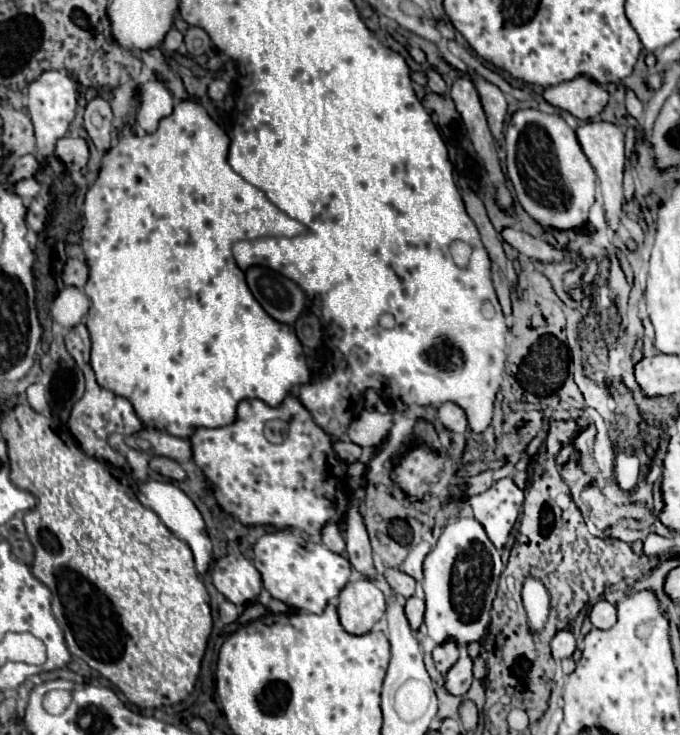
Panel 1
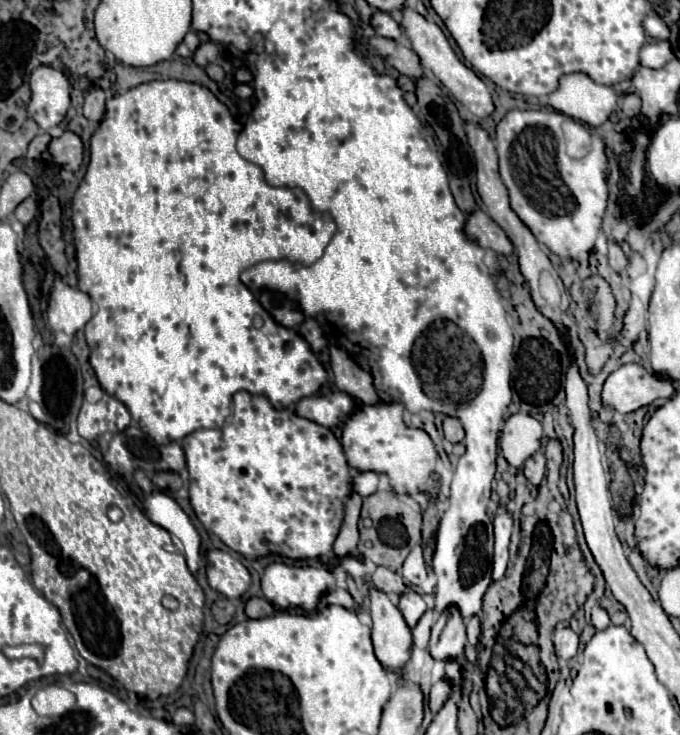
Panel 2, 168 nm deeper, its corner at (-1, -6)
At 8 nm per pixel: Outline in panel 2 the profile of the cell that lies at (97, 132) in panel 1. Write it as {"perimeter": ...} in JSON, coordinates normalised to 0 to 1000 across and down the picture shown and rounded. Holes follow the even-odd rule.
{"perimeter":[[[137,117],[128,122],[125,141],[122,141],[122,155],[137,163],[137,169],[146,169],[151,155],[154,155],[154,125],[146,117]]]}

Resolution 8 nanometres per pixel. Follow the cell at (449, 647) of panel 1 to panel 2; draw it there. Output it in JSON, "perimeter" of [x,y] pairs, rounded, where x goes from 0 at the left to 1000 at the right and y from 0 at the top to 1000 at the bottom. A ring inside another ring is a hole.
{"perimeter":[[[657,827],[657,833],[649,833],[637,857],[634,857],[634,873],[631,887],[643,898],[660,898],[681,893],[687,876],[684,865],[684,849],[681,838],[669,833],[669,827]]]}

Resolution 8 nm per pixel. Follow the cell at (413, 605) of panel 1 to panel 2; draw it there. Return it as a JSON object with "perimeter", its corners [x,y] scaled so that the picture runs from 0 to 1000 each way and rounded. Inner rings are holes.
{"perimeter":[[[593,805],[587,811],[587,830],[596,838],[601,854],[607,854],[613,849],[613,844],[625,835],[628,824],[625,824],[625,819],[622,819],[622,814],[616,808],[610,808],[610,805]]]}

